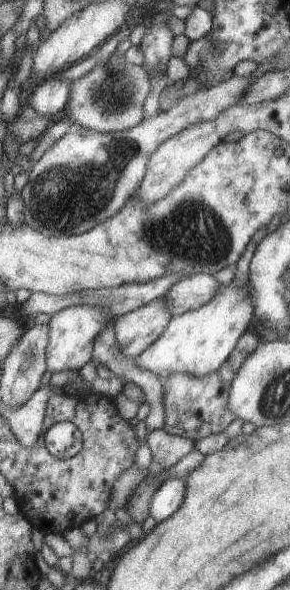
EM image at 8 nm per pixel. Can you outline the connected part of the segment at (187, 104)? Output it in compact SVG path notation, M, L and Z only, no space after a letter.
M258 68L255 76L240 77L233 75L225 82L198 89L191 95L185 95L180 101L172 105L168 111L144 117L132 129L114 133L96 133L89 129L82 129L76 123L69 125L68 131L54 141L50 148L42 153L40 159L28 169L27 181L21 189L23 223L26 223L28 227L32 227L34 231L38 231L44 237L55 238L84 233L98 225L98 223L102 223L104 219L112 217L124 205L126 199L135 193L146 173L148 156L152 155L163 141L182 131L188 125L194 125L199 121L214 121L215 117L221 111L224 111L224 108L240 102L242 93L248 89L248 85L252 85L252 81L258 74L262 75L262 73L268 71L273 70L260 70Z

